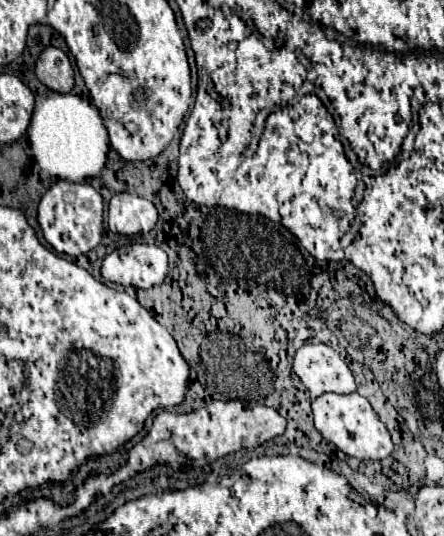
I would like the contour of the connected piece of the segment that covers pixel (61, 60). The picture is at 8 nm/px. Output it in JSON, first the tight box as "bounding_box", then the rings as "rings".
{"bounding_box":[35,47,73,91],"rings":[[[45,47],[37,59],[35,73],[43,85],[53,91],[71,91],[73,89],[73,67],[65,51],[57,47]]]}

